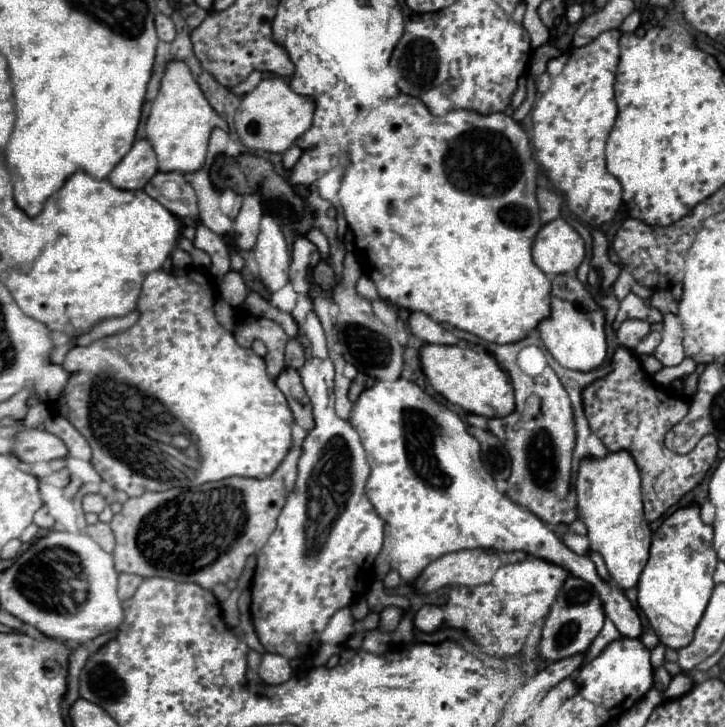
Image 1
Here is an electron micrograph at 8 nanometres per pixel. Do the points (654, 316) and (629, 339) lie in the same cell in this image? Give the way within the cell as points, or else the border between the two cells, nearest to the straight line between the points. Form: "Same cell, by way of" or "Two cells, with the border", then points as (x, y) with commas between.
Two cells, with the border (616, 330), (621, 325), (621, 322), (624, 322), (628, 319), (645, 320), (645, 322), (648, 322), (650, 325), (654, 327)

